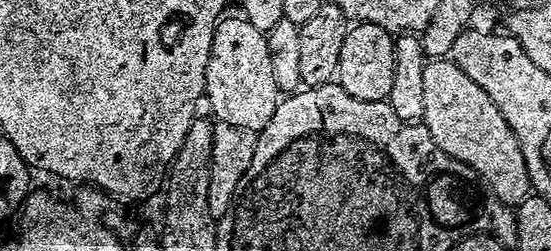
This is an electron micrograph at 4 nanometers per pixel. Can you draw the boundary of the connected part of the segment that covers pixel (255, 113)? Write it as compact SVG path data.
M245 18L226 19L219 19L215 24L210 53L206 56L204 93L210 103L209 115L217 123L227 124L246 134L257 134L262 131L268 118L272 118L280 99L278 87L272 78L266 33L256 29Z

